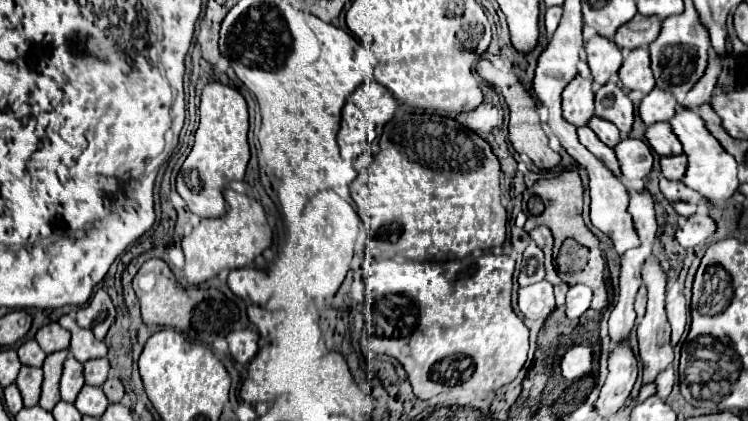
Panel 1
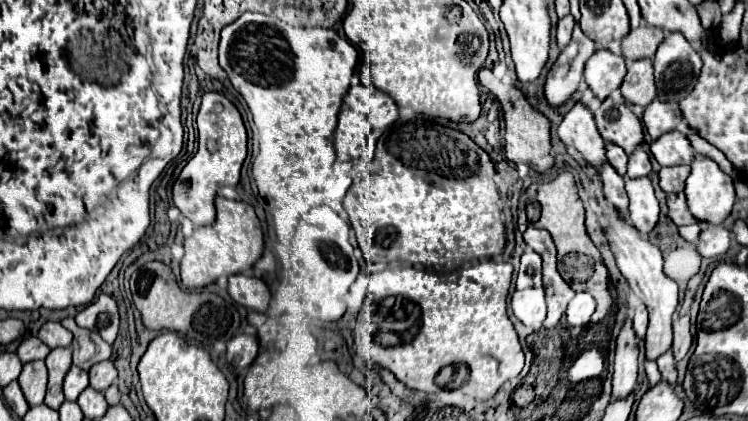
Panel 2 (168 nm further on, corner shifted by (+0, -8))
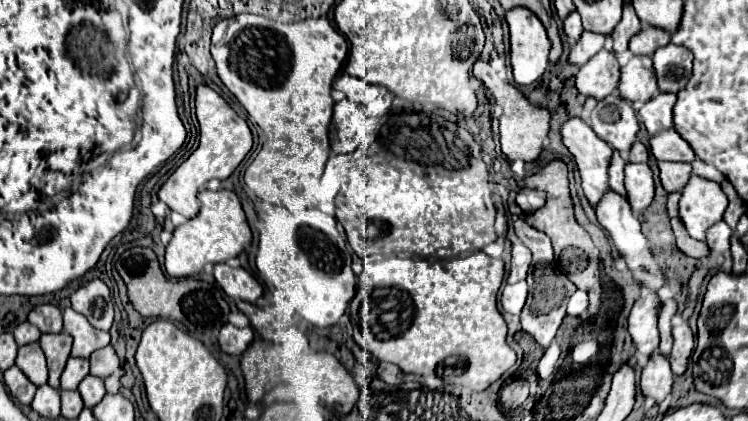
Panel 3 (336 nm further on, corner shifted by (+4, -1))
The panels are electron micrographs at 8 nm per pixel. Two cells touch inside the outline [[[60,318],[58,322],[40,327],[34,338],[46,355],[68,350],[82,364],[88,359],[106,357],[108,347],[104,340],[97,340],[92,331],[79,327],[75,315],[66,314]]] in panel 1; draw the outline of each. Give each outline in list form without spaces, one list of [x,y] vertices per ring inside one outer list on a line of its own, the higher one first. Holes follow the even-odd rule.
[[[66,314],[60,317],[58,323],[66,331],[70,331],[71,340],[68,352],[73,354],[75,359],[84,364],[88,359],[106,357],[107,345],[104,340],[97,340],[92,331],[79,327],[75,315]]]
[[[48,322],[40,327],[34,341],[41,347],[46,355],[56,353],[56,351],[69,350],[71,335],[70,331],[66,331],[60,327],[58,322]]]

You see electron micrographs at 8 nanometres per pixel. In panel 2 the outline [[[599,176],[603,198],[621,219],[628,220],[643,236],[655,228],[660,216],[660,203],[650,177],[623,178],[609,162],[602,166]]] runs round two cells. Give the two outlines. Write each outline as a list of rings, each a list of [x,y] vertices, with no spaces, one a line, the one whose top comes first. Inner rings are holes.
[[[605,162],[602,166],[599,176],[602,182],[603,198],[607,205],[613,207],[621,219],[628,220],[629,199],[625,191],[624,178],[617,174],[609,162]]]
[[[624,178],[629,199],[628,222],[643,236],[655,228],[660,216],[660,203],[649,178]]]

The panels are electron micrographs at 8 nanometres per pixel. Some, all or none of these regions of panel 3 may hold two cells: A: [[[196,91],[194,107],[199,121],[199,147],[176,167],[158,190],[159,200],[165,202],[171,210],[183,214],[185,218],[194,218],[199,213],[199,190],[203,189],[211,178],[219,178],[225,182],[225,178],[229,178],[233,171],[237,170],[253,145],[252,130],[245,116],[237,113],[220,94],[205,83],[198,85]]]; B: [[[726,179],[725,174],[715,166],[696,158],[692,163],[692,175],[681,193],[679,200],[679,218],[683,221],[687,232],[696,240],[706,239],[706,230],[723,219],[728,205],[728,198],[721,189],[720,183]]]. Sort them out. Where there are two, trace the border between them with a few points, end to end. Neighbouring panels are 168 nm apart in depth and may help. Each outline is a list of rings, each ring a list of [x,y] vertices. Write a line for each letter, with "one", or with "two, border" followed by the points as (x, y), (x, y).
A: one
B: two, border (692, 175), (697, 174), (719, 183)

